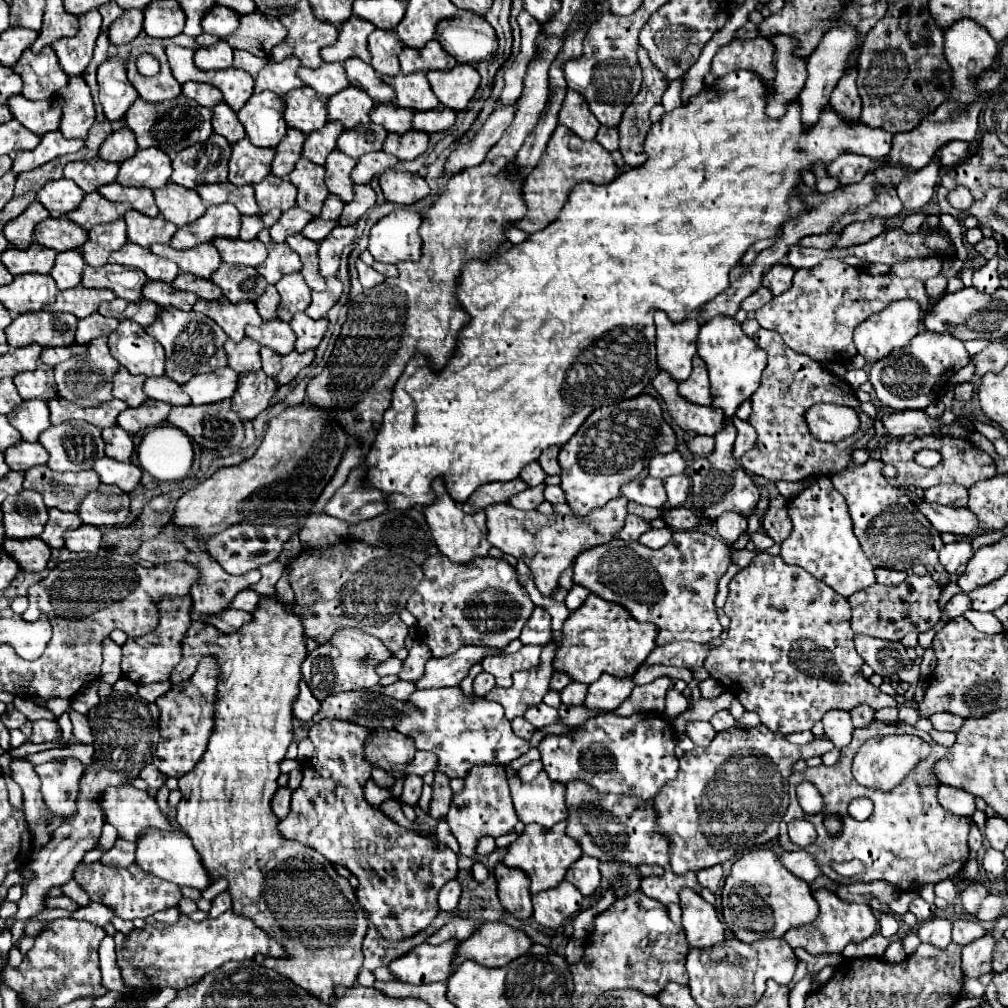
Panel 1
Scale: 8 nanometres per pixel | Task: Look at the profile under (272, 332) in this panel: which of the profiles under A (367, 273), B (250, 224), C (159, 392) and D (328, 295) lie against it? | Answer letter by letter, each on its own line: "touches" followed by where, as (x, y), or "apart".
A: apart
B: apart
C: apart
D: apart

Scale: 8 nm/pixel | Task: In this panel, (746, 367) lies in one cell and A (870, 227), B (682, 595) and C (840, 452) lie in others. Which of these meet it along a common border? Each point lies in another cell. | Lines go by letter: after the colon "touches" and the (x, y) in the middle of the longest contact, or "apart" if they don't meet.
A: apart
B: apart
C: touches (765, 365)

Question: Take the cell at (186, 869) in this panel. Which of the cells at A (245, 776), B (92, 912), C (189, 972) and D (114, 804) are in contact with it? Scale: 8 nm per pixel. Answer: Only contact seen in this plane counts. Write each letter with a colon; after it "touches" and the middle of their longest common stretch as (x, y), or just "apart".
A: touches (197, 852)
B: apart
C: apart
D: touches (154, 827)

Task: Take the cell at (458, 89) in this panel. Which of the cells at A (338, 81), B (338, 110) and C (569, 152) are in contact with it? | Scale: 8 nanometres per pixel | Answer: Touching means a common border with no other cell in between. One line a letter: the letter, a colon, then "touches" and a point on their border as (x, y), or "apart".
A: apart
B: apart
C: apart

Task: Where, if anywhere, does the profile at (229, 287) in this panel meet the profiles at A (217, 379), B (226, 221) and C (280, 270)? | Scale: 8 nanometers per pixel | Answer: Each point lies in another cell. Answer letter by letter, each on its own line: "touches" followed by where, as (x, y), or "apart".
A: apart
B: apart
C: touches (261, 275)

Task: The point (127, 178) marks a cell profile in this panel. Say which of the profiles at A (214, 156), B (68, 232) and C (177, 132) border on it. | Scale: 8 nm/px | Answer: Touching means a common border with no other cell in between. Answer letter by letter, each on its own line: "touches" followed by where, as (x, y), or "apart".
A: touches (172, 169)
B: apart
C: touches (158, 149)

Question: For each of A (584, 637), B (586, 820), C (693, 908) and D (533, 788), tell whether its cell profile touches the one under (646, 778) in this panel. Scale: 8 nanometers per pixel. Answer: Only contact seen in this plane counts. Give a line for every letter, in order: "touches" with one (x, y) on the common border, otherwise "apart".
A: apart
B: touches (588, 783)
C: apart
D: touches (553, 779)

